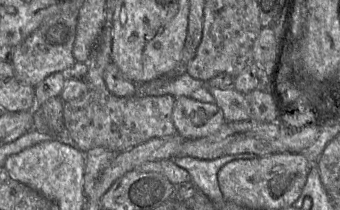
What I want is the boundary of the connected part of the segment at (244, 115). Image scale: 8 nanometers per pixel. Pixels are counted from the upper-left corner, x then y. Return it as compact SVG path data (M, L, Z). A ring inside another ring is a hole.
M205 84L212 96L215 98L215 104L222 110L226 122L248 121L251 119L251 107L246 96L234 88L218 89Z

